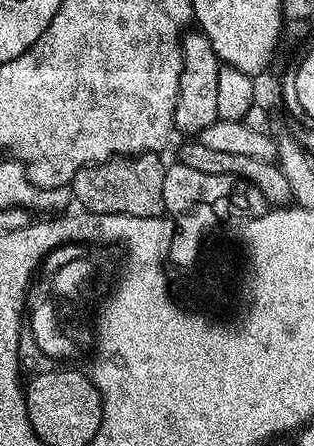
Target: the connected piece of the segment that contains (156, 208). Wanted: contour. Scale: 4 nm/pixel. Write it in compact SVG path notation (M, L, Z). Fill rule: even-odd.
M134 154L118 156L107 162L96 162L94 166L84 166L72 180L73 196L78 203L82 202L84 209L90 214L126 214L127 216L143 216L144 218L160 218L165 214L163 204L163 176L167 169L166 163L161 163L162 155Z

